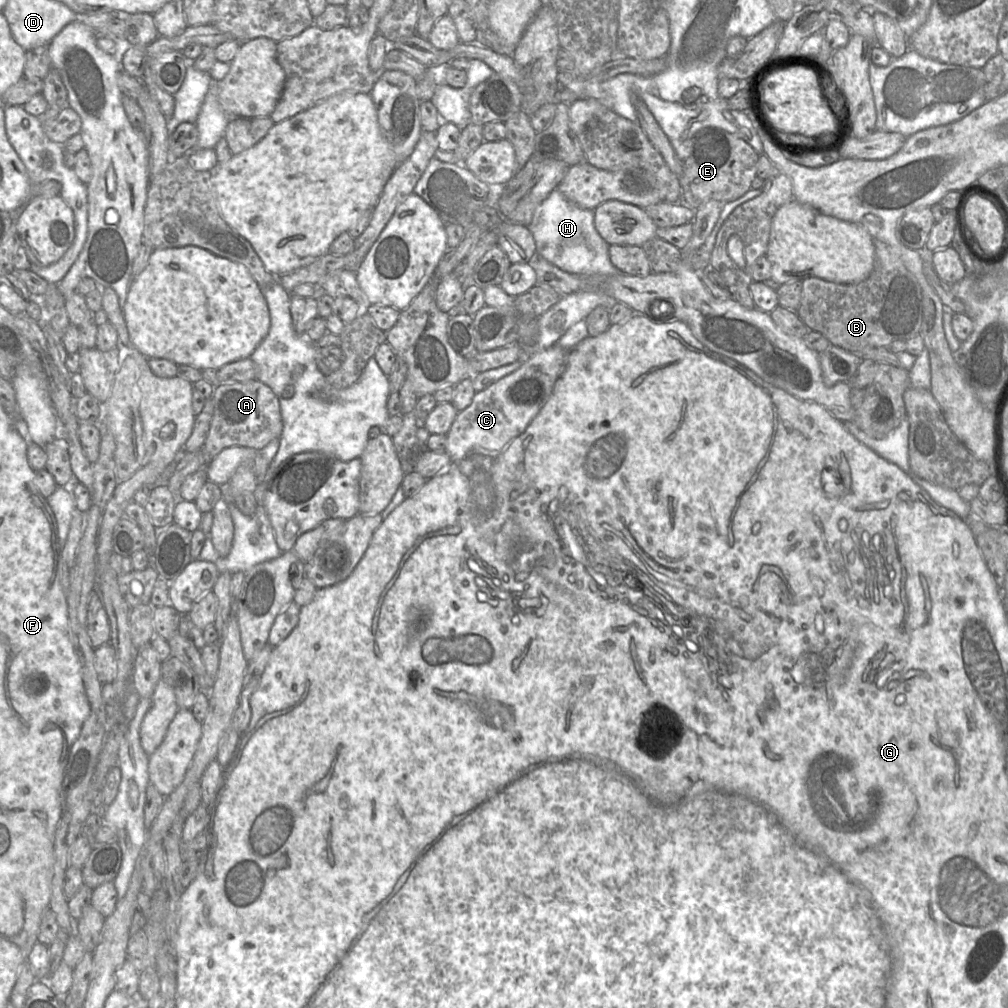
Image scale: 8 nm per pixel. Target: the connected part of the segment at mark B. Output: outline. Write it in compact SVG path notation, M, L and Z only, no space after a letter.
M873 239L874 267L871 274L856 284L839 284L812 277L802 280L803 289L797 314L812 330L823 334L832 345L860 355L863 349L888 347L895 340L907 341L920 335L923 318L922 290L914 275L907 270L894 250L885 242Z

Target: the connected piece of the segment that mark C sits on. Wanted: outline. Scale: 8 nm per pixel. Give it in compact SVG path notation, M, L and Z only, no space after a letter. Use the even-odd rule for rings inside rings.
M558 342L547 349L525 354L523 364L515 372L501 378L483 391L476 392L472 403L463 411L458 412L447 435L447 449L452 463L459 462L469 454L478 453L479 456L499 454L517 436L522 434L531 421L537 416L550 398L555 384L562 376L569 358L570 350L558 345Z

